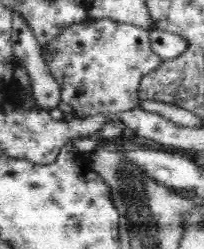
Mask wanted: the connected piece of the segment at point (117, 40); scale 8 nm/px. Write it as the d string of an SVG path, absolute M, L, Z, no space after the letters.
M89 18L63 28L43 51L45 64L60 85L61 101L73 108L75 117L117 114L140 108L138 87L141 78L163 65L150 46L150 32L138 25L112 19Z

